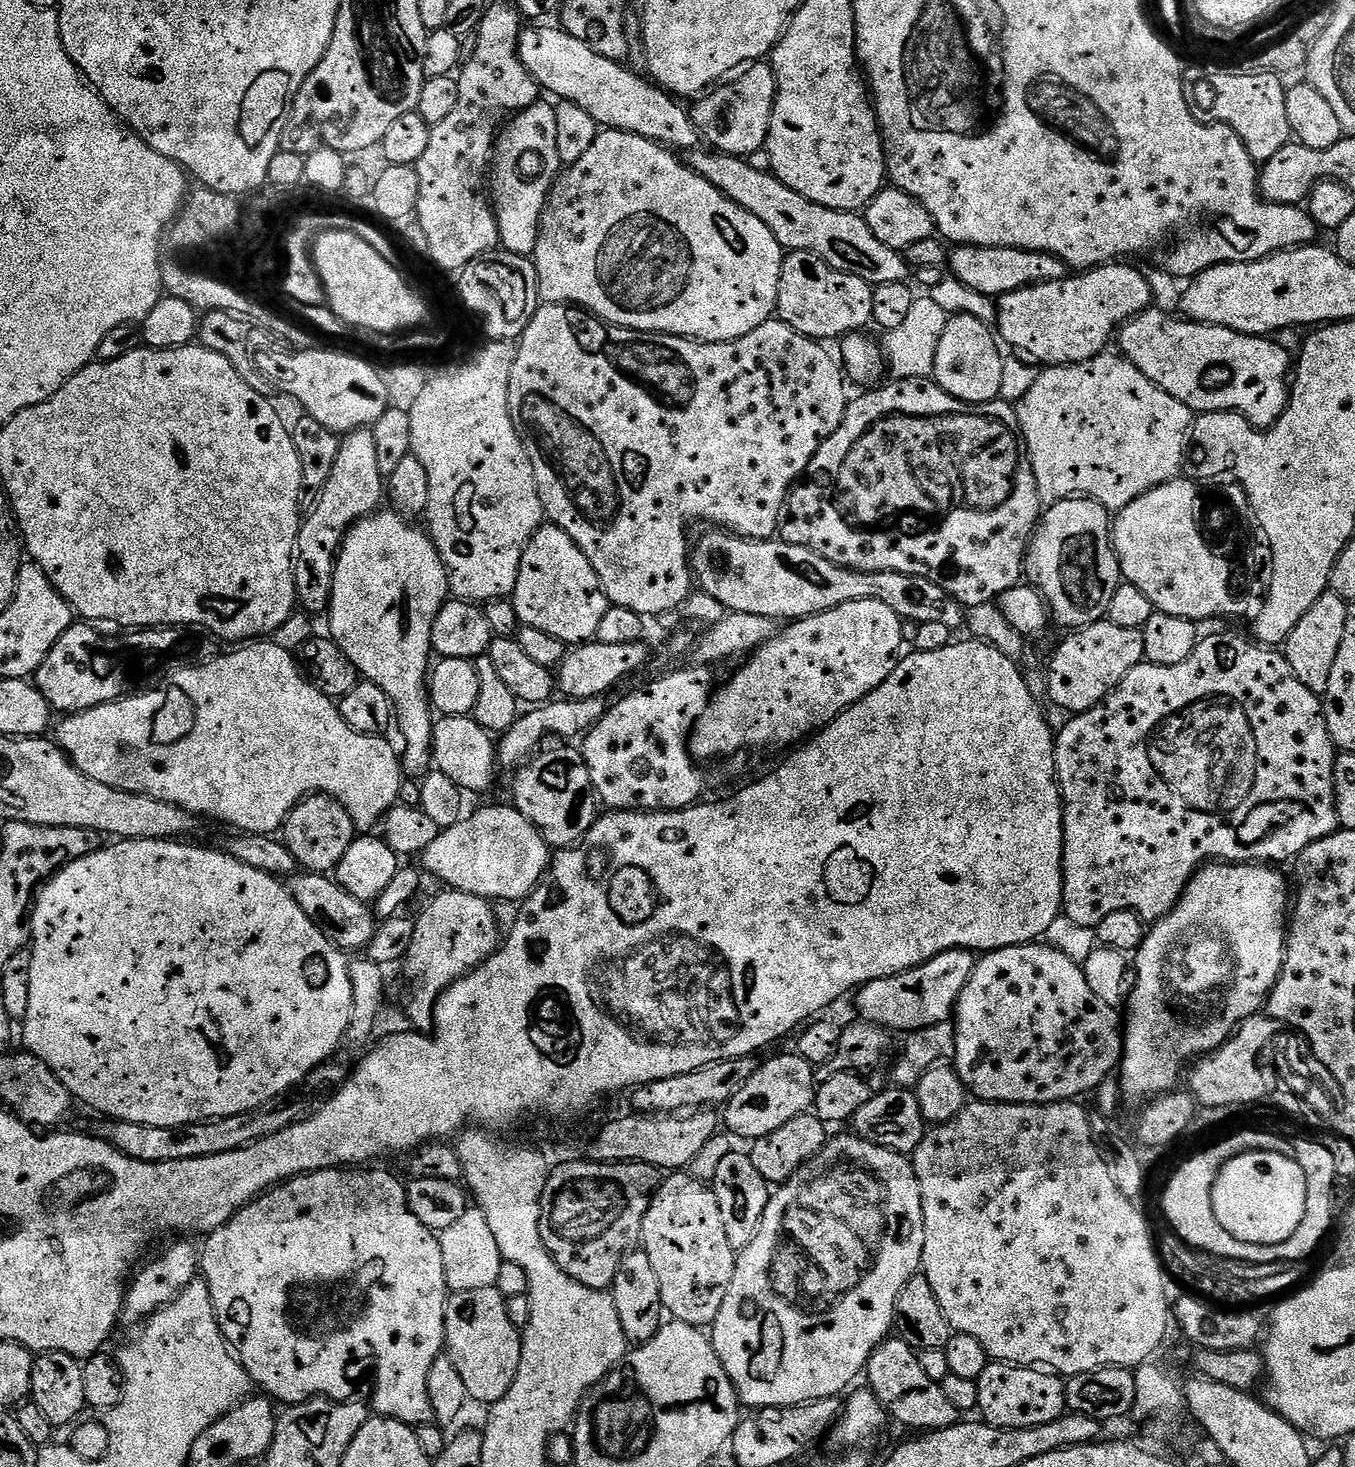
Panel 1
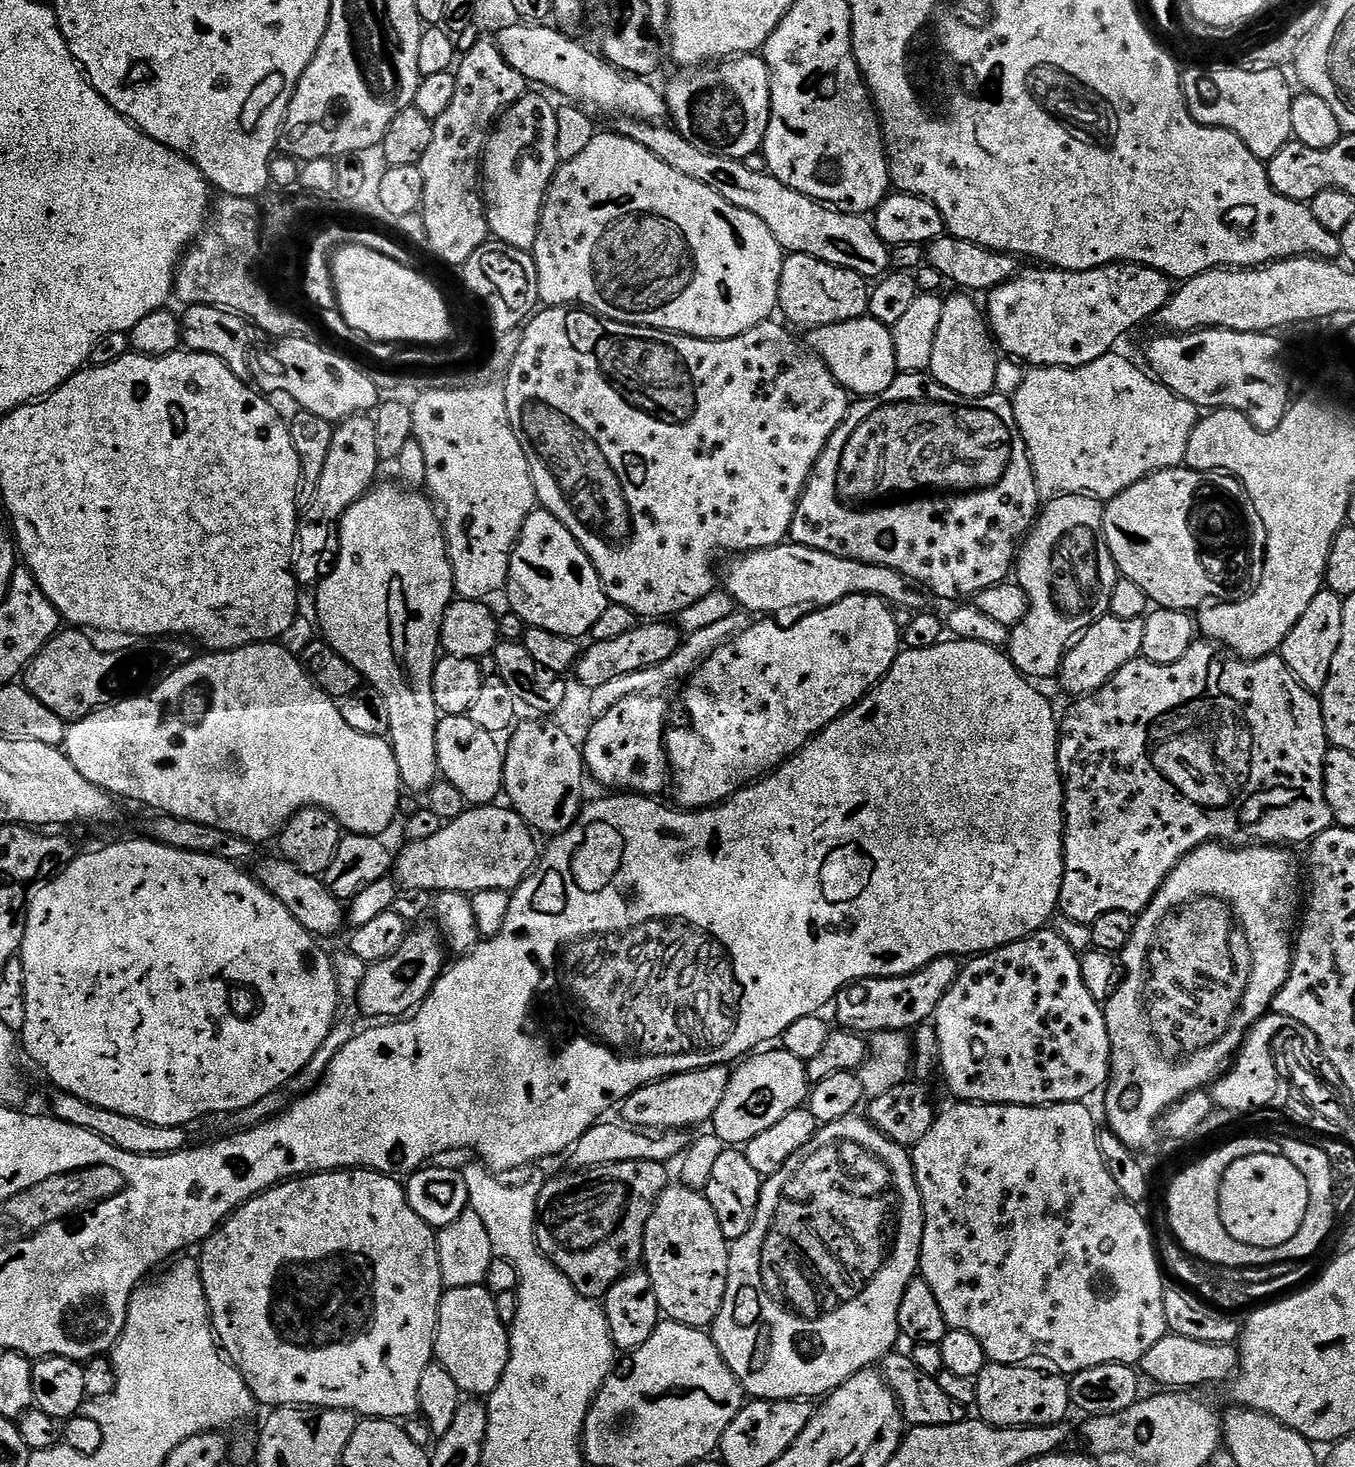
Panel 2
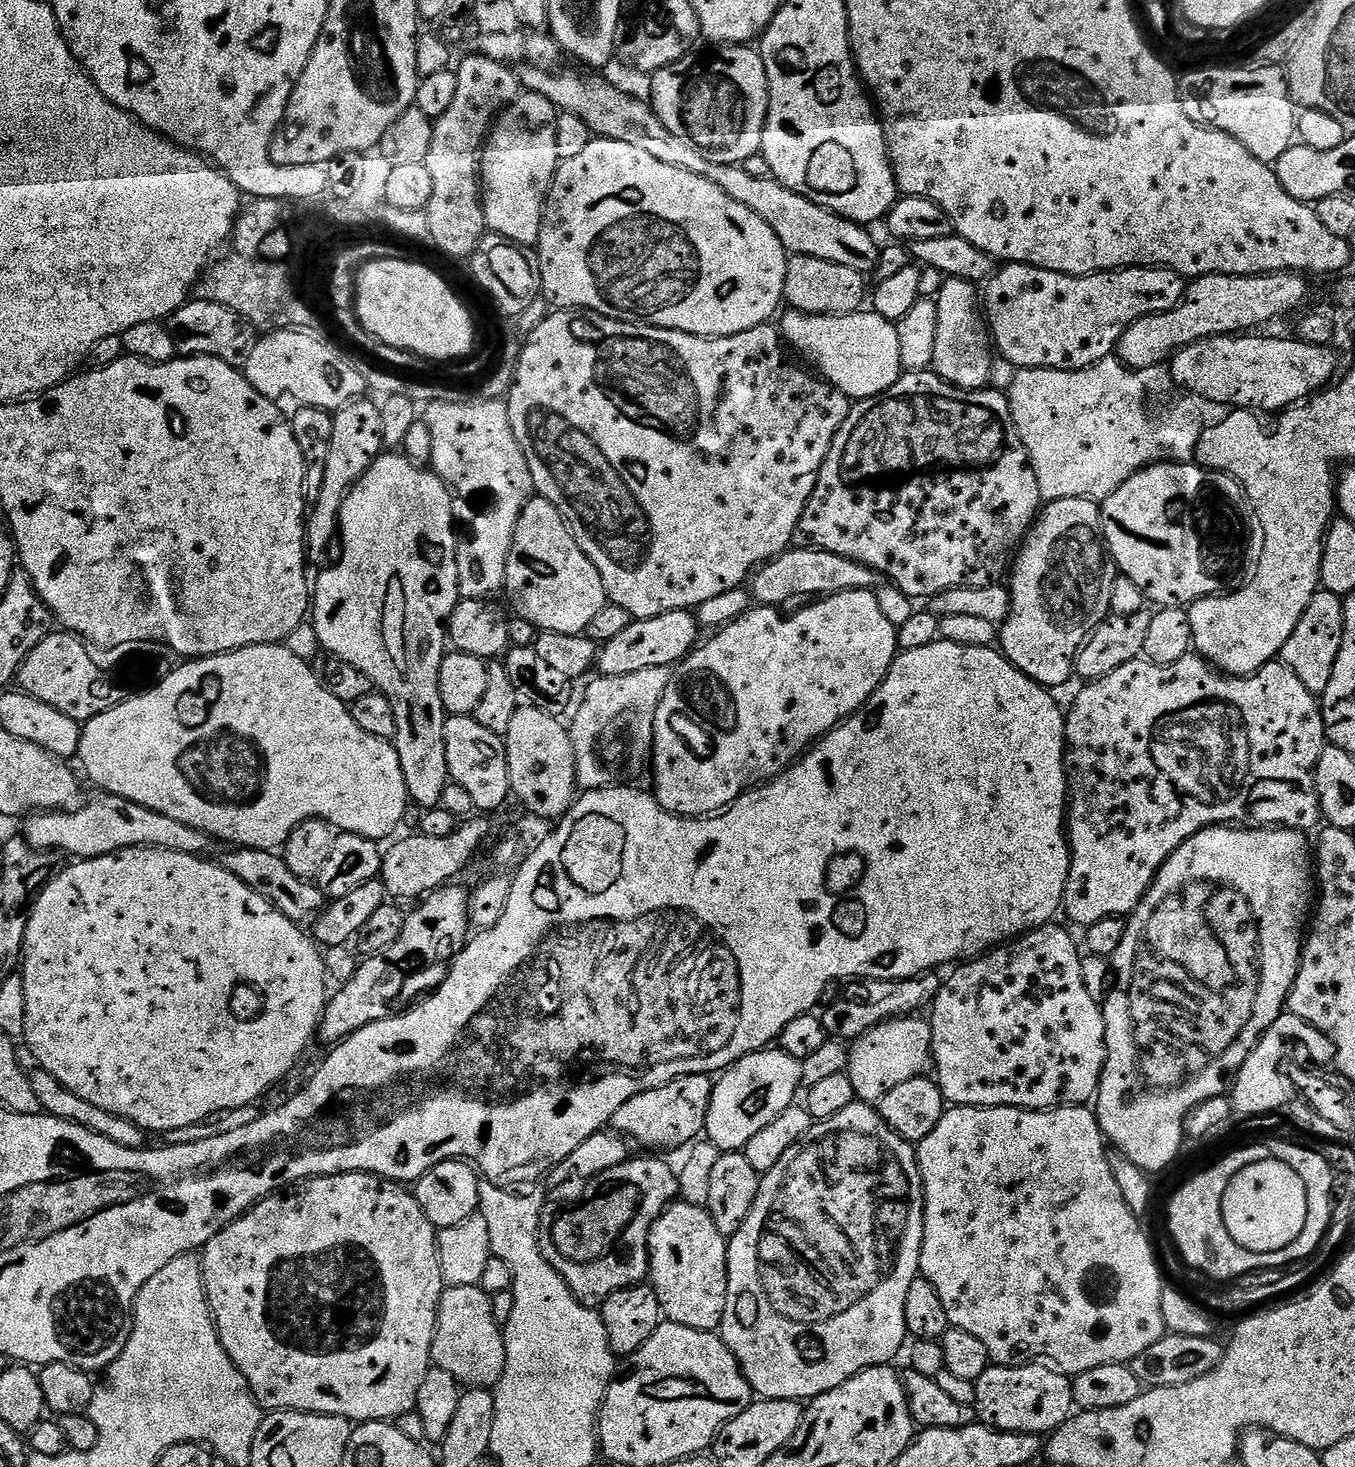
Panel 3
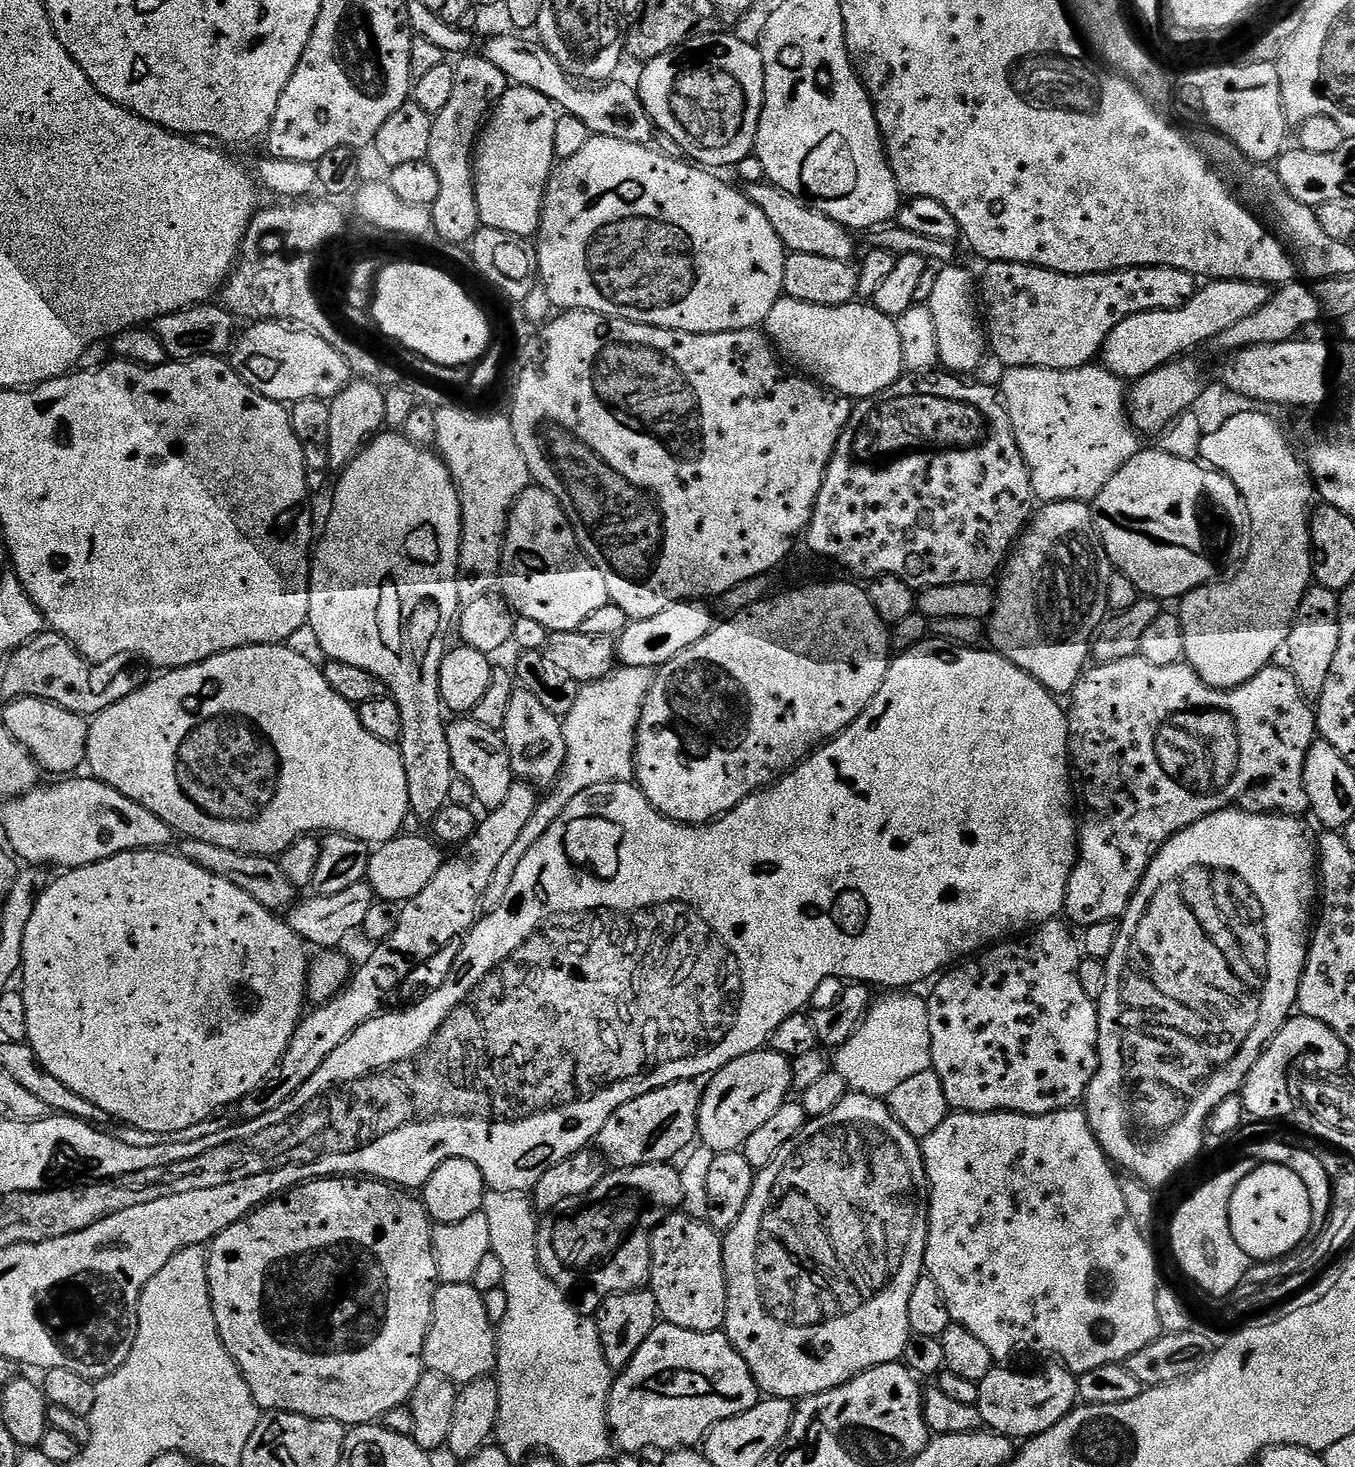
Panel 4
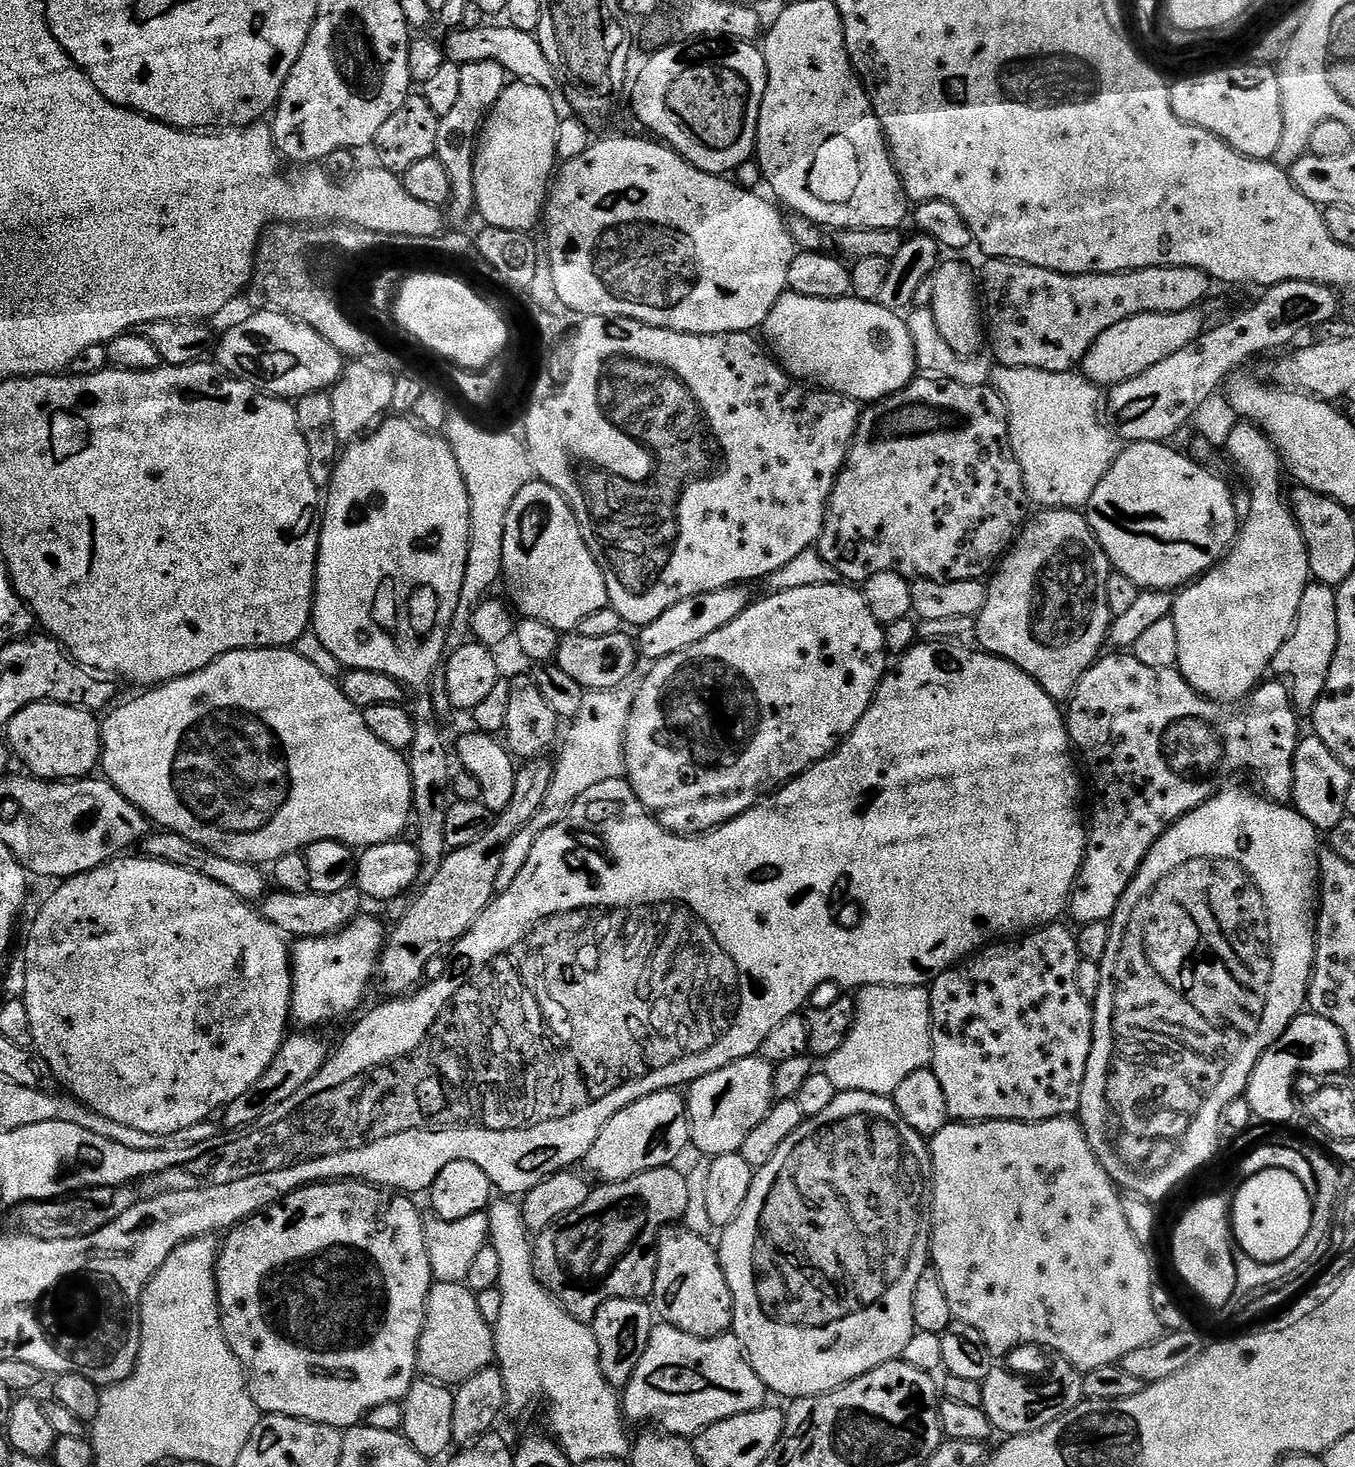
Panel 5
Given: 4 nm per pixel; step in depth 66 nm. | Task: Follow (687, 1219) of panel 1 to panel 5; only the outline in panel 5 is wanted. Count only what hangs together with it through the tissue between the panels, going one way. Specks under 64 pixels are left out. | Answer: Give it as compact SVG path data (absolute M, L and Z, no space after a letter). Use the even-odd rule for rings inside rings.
M676 1230L665 1231L658 1241L656 1281L650 1297L651 1303L663 1323L674 1326L686 1334L694 1334L698 1338L723 1336L732 1327L732 1295L726 1282L726 1274L720 1265L720 1253L711 1239L687 1230L672 1231Z

